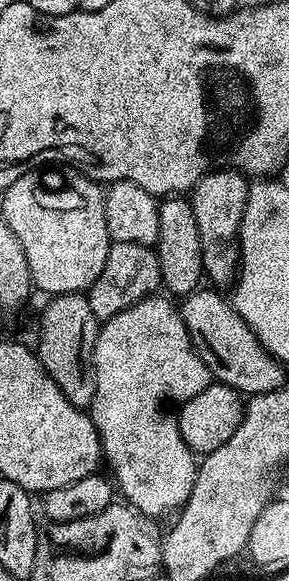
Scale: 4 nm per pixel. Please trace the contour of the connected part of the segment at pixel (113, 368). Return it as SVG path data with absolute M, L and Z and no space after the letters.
M154 293L123 309L123 313L115 313L115 317L104 320L97 333L92 365L95 397L91 418L101 438L104 458L113 462L119 478L129 482L124 496L128 506L145 517L165 515L168 511L180 512L191 497L198 460L187 441L183 441L177 410L181 404L195 397L195 393L203 393L203 389L210 385L211 376L189 339L174 300L164 294Z

